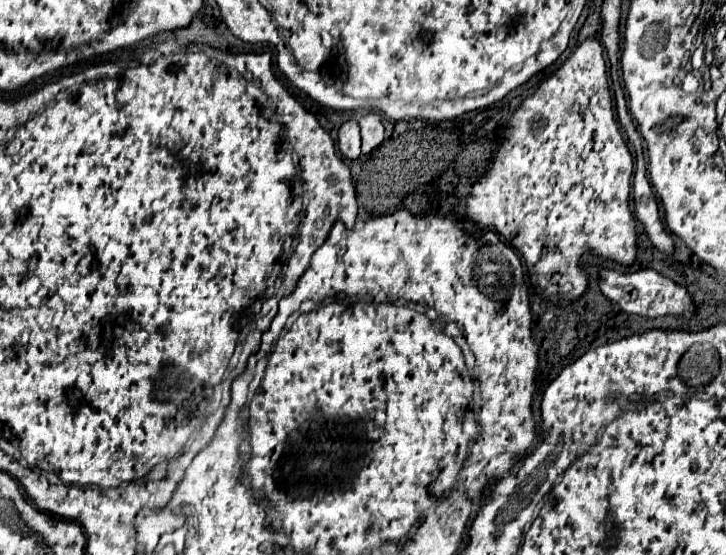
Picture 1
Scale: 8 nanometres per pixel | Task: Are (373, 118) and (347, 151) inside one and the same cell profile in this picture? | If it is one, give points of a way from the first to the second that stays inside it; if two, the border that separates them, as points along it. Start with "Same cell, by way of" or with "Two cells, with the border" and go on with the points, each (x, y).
Two cells, with the border (357, 117), (362, 139), (362, 155)

